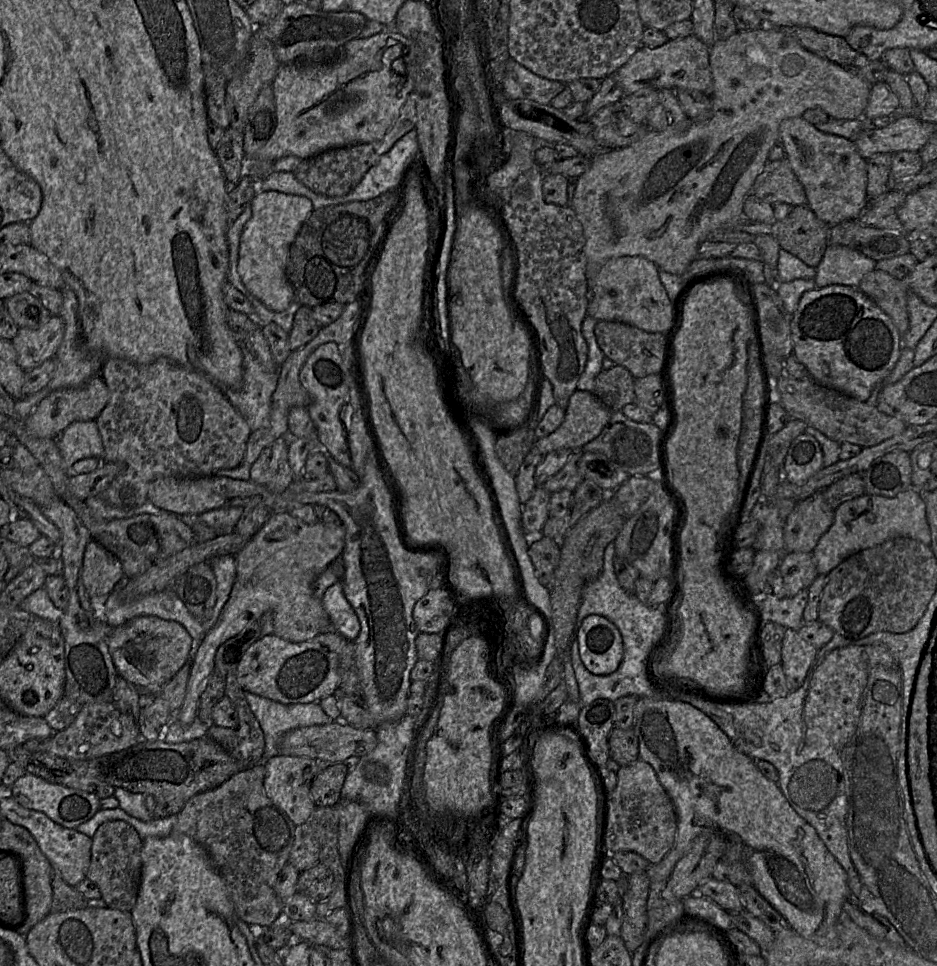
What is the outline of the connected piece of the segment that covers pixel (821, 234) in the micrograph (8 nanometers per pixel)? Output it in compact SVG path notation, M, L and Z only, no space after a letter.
M800 205L793 207L784 220L777 222L774 235L782 249L798 257L806 265L817 267L830 244L829 231L830 225L820 220L807 205Z

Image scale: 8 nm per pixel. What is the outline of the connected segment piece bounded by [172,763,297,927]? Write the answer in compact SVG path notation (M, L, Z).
M265 763L231 776L220 786L193 796L177 814L172 833L185 834L203 846L222 877L237 916L251 927L270 927L282 919L284 901L275 892L275 883L288 863L295 839L295 824L288 815L266 795L264 789Z

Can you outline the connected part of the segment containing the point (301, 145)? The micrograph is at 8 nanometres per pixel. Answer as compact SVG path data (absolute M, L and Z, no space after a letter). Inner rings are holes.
M385 28L385 30L368 38L355 38L348 41L343 45L339 56L330 62L322 64L290 63L281 65L275 78L270 84L275 98L275 130L265 146L258 151L257 158L275 162L284 156L292 155L304 160L327 150L381 140L398 117L400 109L405 103L409 93L414 90L416 75L419 71L420 65L424 61L424 57L424 49L416 41L403 36L398 30L397 32L392 32L386 31Z

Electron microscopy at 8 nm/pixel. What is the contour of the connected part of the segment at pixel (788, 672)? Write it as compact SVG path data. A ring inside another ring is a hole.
M787 628L782 641L782 667L789 692L799 689L816 658L818 649L805 641L797 630Z

